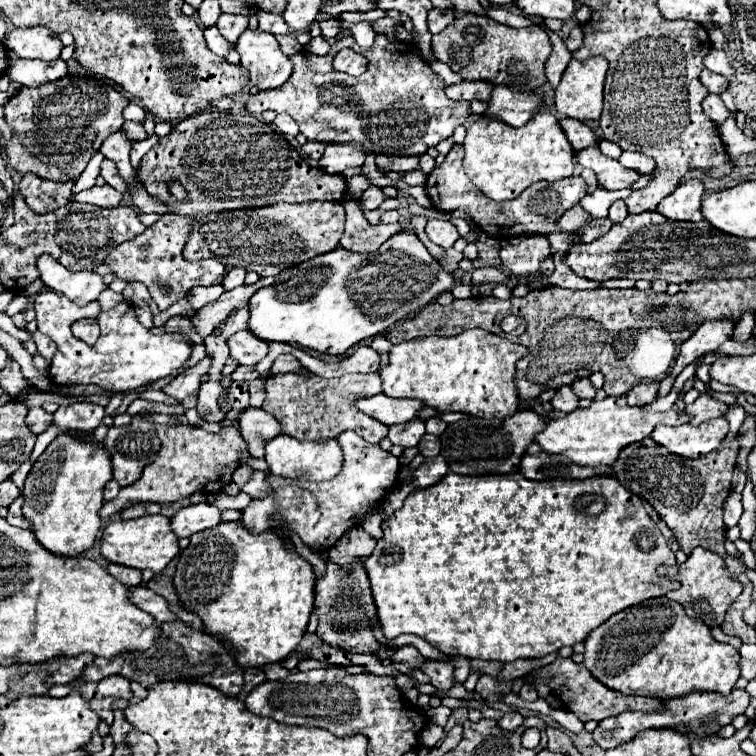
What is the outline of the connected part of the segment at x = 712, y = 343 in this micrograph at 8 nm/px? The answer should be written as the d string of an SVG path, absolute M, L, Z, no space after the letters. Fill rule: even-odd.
M706 320L686 342L682 342L680 356L676 358L670 374L664 380L660 380L658 396L666 396L672 388L676 376L682 372L682 368L688 366L694 358L716 350L724 340L728 340L732 336L732 330L734 330L734 324L730 320L718 320L718 322Z

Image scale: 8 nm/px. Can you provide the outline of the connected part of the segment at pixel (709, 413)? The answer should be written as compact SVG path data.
M700 394L692 404L688 404L684 408L684 412L690 416L690 422L696 426L696 424L702 424L710 418L720 418L724 416L728 410L728 404L724 402L718 402L714 398L710 398L708 394Z

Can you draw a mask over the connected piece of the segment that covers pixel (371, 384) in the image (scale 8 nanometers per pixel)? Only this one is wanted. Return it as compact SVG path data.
M272 374L266 378L264 410L282 426L284 434L298 440L338 438L344 430L354 430L366 442L378 444L388 434L388 426L356 408L356 402L382 392L380 374L344 374L340 378L320 378L316 374Z

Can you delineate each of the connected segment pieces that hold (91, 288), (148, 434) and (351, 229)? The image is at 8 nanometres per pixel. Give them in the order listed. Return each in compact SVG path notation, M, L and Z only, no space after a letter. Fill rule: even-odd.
M42 254L36 262L36 268L40 272L42 282L48 288L68 296L76 304L88 304L96 300L102 290L108 288L100 274L88 270L72 272L62 264L58 264L50 254Z
M134 416L128 426L112 426L104 446L112 456L114 480L120 486L130 486L140 478L142 468L152 462L156 450L160 450L160 440L154 432L154 424Z
M348 200L344 202L346 210L346 230L340 240L340 246L352 252L374 252L378 250L390 236L396 232L402 232L402 224L376 224L372 226L366 218L364 212L360 210L358 200Z

